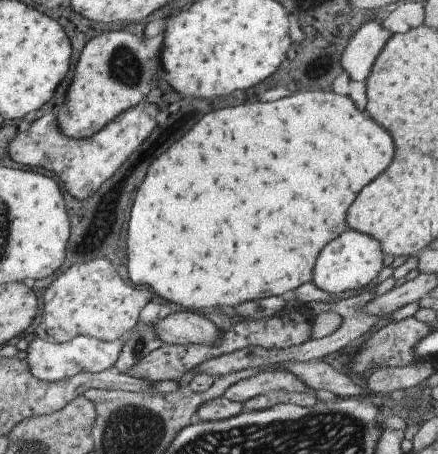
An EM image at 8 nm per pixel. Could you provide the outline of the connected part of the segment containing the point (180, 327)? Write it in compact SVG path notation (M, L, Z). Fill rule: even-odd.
M172 312L153 324L157 338L164 344L214 346L223 339L223 331L199 312Z

